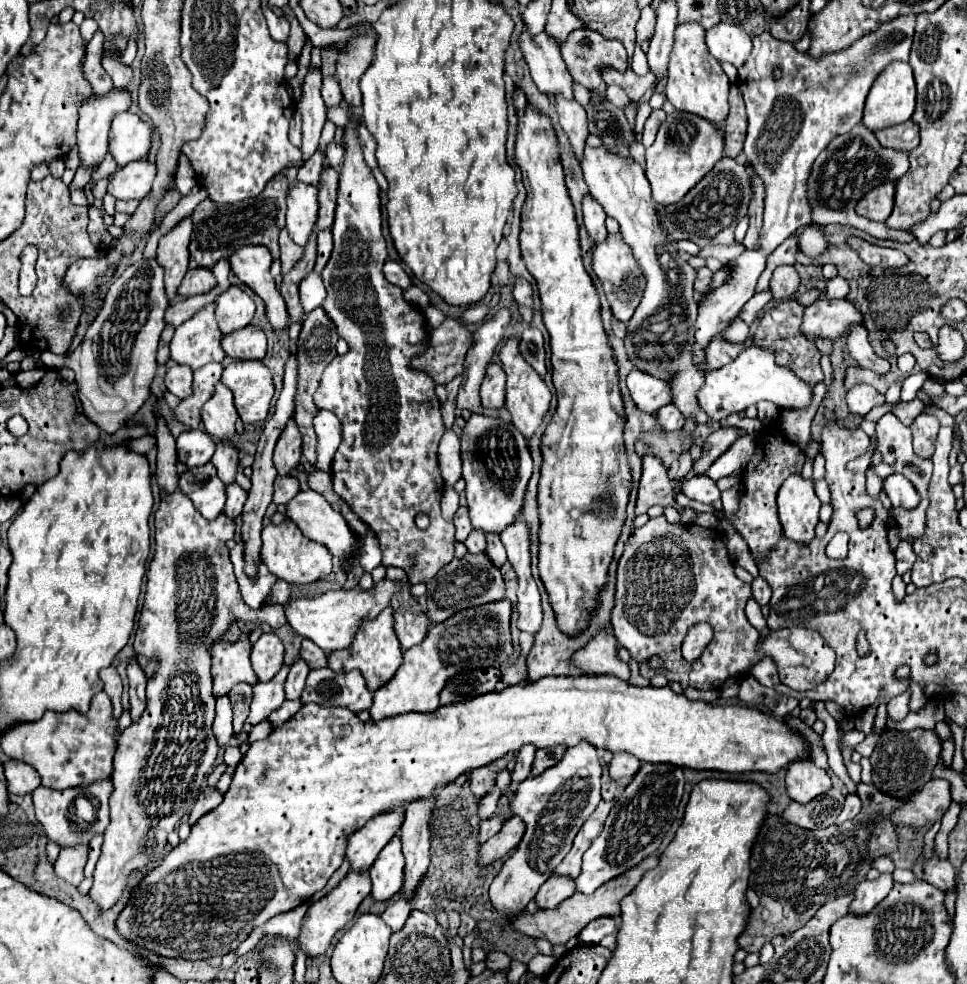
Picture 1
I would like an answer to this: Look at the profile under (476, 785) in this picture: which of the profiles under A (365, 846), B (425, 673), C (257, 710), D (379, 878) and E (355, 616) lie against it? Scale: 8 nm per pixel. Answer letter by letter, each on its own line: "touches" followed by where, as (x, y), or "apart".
A: apart
B: apart
C: apart
D: apart
E: apart

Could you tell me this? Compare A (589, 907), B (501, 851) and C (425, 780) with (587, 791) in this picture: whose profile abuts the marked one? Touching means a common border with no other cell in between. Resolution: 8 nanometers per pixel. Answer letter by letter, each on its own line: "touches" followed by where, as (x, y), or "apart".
A: touches (515, 917)
B: touches (522, 836)
C: touches (586, 742)

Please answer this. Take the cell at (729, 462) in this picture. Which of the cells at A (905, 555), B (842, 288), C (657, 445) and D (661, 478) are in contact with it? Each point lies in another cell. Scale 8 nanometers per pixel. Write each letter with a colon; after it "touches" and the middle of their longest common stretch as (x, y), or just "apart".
A: apart
B: apart
C: apart
D: apart

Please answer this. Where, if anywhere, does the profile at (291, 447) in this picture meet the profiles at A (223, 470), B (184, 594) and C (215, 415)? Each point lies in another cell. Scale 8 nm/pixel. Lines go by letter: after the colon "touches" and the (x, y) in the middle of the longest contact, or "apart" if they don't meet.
A: apart
B: apart
C: apart

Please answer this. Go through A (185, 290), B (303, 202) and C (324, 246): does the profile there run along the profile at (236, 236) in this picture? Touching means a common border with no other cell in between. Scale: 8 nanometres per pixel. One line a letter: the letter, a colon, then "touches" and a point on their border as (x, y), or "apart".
A: touches (200, 266)
B: touches (285, 205)
C: apart

